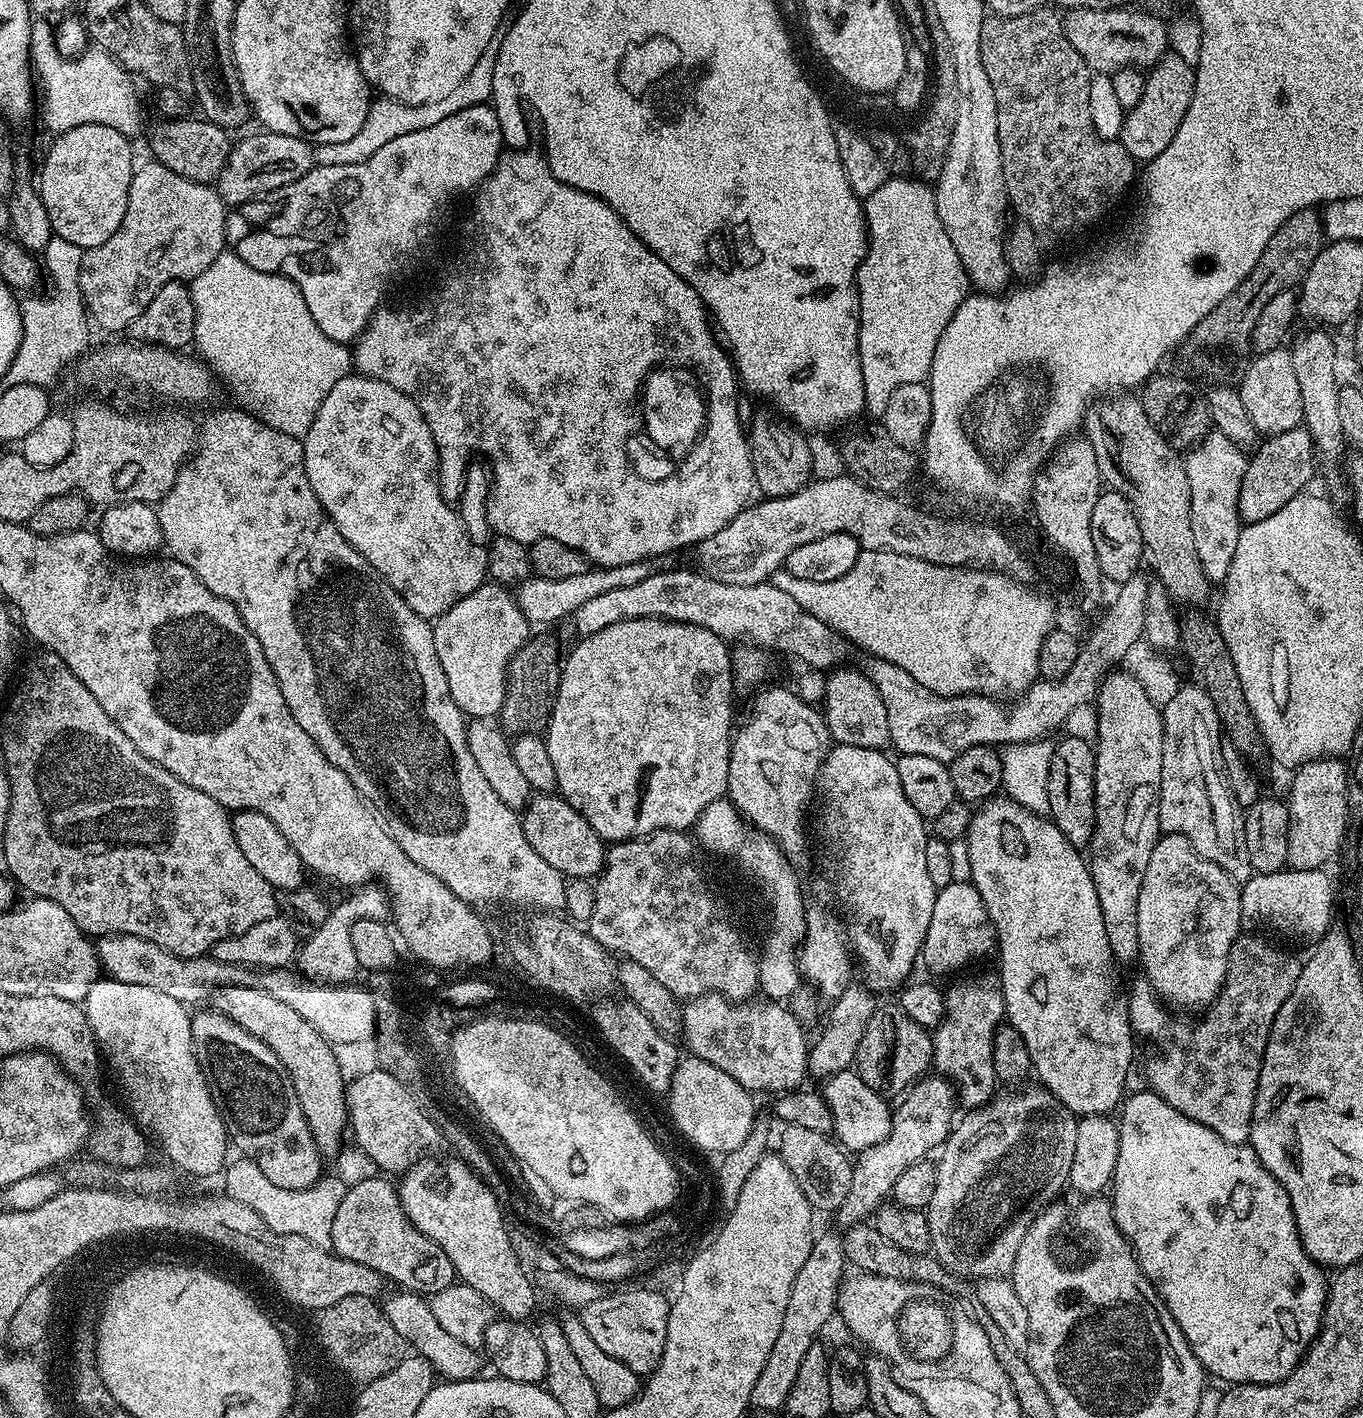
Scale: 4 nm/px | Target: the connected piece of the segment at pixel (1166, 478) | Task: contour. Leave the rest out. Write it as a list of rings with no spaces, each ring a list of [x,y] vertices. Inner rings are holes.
[[[1116,394],[1093,403],[1085,411],[1083,431],[1094,450],[1100,479],[1111,491],[1122,494],[1138,518],[1147,563],[1152,563],[1155,579],[1161,580],[1177,605],[1185,604],[1188,610],[1200,610],[1214,591],[1212,581],[1206,578],[1202,562],[1198,562],[1198,549],[1194,543],[1194,530],[1190,527],[1190,482],[1186,478],[1185,457],[1171,448],[1167,438],[1150,422],[1143,403],[1132,394]]]

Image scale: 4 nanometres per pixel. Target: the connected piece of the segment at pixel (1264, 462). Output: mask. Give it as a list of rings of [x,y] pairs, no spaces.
[[[1286,431],[1278,436],[1269,436],[1259,445],[1260,450],[1248,461],[1246,474],[1242,474],[1242,490],[1238,492],[1238,510],[1244,524],[1263,522],[1270,514],[1278,514],[1286,502],[1301,495],[1312,480],[1308,468],[1294,468],[1295,432]]]

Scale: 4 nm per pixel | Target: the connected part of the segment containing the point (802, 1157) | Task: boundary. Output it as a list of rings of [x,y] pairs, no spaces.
[[[789,1124],[783,1131],[778,1154],[786,1162],[790,1174],[794,1174],[794,1182],[798,1182],[806,1202],[817,1213],[834,1214],[850,1191],[853,1161],[849,1153],[831,1135],[818,1130],[806,1130],[803,1126]]]

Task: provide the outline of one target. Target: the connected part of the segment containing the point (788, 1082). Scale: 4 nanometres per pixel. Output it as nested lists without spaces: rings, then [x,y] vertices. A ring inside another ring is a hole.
[[[708,993],[702,996],[693,996],[683,1005],[684,1027],[682,1040],[688,1043],[687,1051],[691,1055],[710,1062],[720,1068],[729,1076],[732,1076],[738,1084],[748,1091],[772,1092],[771,1094],[783,1094],[787,1091],[795,1091],[801,1087],[802,1080],[808,1076],[809,1045],[800,1025],[799,1017],[789,1007],[781,1003],[769,1000],[756,1002],[734,1003],[726,999],[720,993]]]

